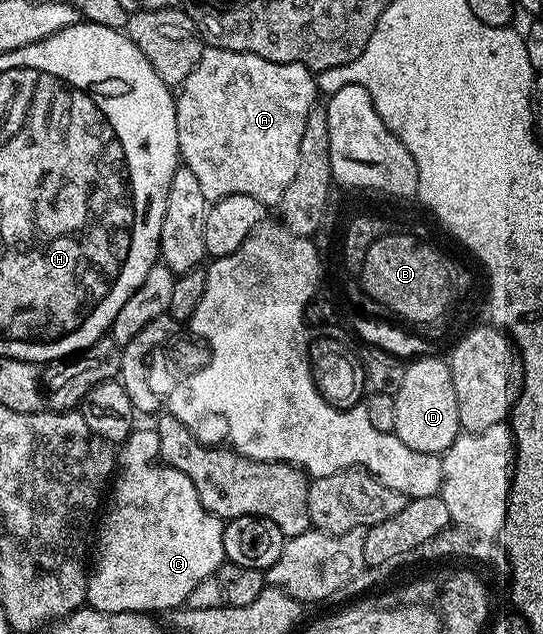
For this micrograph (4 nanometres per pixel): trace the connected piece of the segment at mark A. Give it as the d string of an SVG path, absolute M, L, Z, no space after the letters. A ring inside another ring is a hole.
M203 48L200 63L182 81L174 103L181 164L196 175L206 201L213 203L228 195L252 195L264 206L277 206L284 191L288 191L288 183L292 183L292 175L296 175L304 123L315 103L315 74L300 63L276 63L251 53Z

